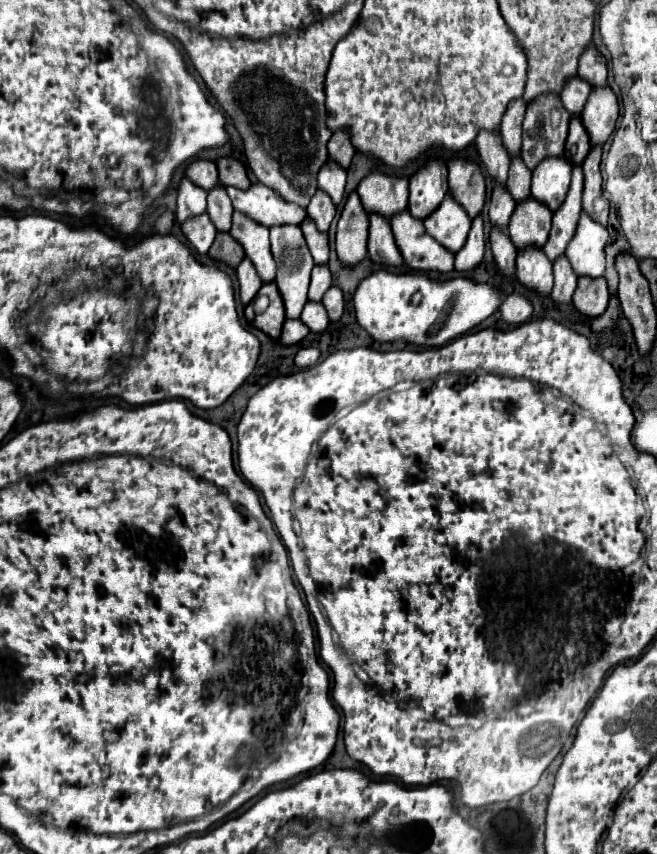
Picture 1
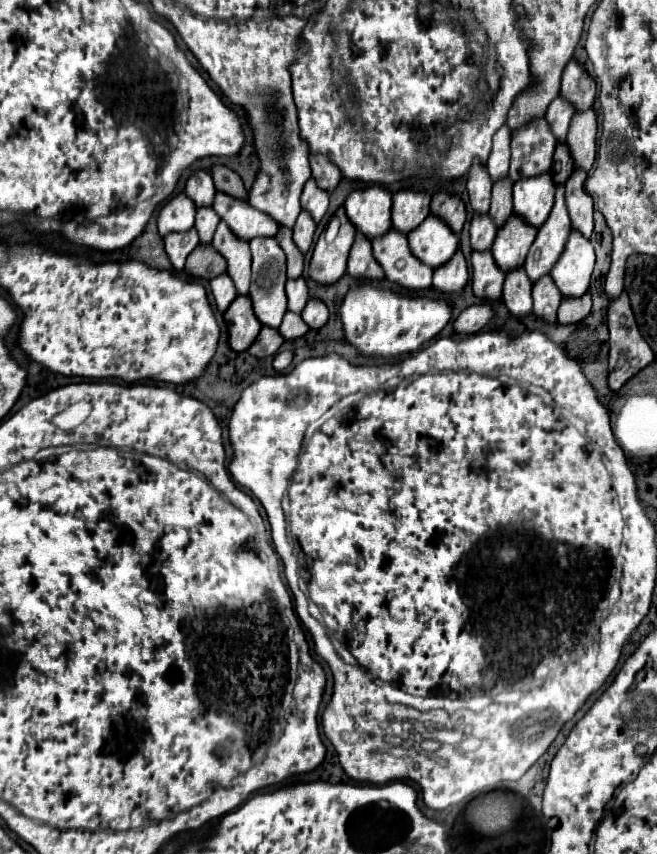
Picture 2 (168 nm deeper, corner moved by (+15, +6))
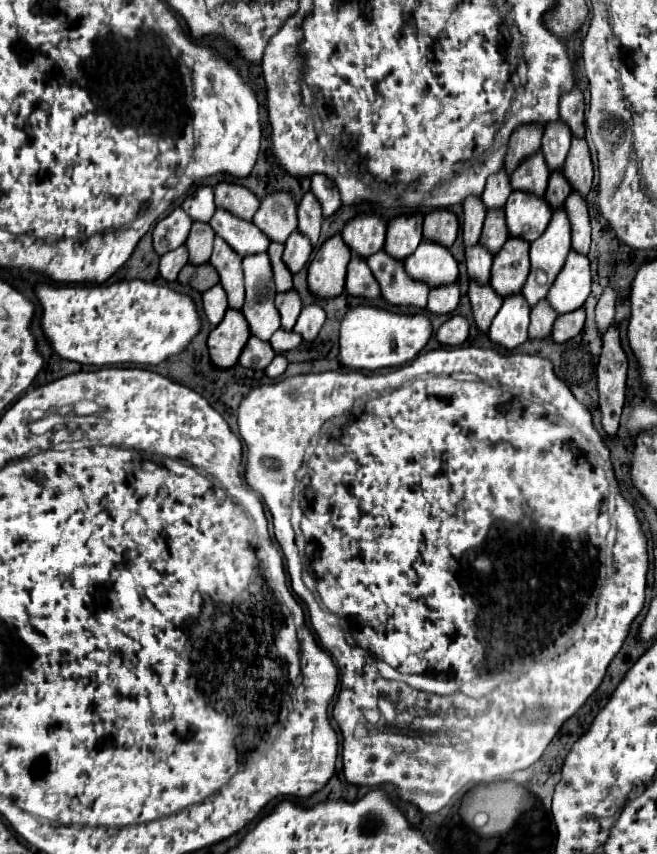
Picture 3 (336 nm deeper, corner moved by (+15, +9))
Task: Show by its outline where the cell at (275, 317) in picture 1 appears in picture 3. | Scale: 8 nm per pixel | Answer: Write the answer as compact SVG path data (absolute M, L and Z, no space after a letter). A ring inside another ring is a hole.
M227 311L223 321L209 333L207 351L211 363L221 367L233 367L249 339L249 327L245 327L245 317L241 311Z

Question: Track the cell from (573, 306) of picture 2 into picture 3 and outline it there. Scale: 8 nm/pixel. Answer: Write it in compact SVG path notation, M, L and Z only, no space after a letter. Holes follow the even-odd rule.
M577 309L569 315L557 317L557 321L553 325L553 333L551 333L553 343L567 343L575 335L579 335L581 329L583 329L583 321L585 321L585 311L583 309Z

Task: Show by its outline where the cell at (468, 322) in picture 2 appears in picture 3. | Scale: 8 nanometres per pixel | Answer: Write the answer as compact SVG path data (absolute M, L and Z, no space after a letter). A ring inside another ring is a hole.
M451 317L437 329L435 339L443 347L459 347L467 339L467 335L469 335L469 323L463 317Z

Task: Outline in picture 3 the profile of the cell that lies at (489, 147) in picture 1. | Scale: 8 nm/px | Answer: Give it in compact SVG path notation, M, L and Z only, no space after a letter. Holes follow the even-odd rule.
M467 197L463 203L463 245L471 247L479 241L485 221L485 207L481 207L479 197Z

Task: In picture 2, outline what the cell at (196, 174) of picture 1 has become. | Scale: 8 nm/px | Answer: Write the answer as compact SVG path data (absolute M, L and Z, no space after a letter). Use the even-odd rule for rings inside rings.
M197 170L187 178L185 184L185 194L189 198L193 198L193 202L197 206L211 206L213 204L213 196L215 196L215 184L209 172L205 170Z

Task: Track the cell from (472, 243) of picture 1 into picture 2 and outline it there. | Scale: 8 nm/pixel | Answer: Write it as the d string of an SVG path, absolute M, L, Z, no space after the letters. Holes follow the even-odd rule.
M457 248L457 252L453 254L453 258L441 266L437 266L435 274L433 274L433 286L441 292L453 292L459 294L463 290L463 286L467 284L469 272L467 272L467 260L461 252L461 248Z

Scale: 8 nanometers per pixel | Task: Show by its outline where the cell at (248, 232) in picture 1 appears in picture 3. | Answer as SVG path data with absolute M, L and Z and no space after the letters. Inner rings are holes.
M215 239L215 249L209 261L215 271L221 277L221 287L227 293L229 309L241 309L245 289L243 289L243 271L241 271L241 259L229 251L227 243L221 243L221 239Z

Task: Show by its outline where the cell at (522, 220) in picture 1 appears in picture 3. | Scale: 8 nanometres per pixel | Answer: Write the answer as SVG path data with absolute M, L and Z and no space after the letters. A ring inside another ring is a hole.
M509 239L501 253L493 257L491 287L497 295L509 297L523 289L529 275L529 243L523 239Z

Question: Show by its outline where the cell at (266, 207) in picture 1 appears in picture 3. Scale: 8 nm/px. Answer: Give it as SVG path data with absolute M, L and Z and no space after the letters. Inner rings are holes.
M217 209L209 225L213 227L215 235L219 235L239 257L265 253L269 247L269 239L265 239L265 235L261 235L253 223L245 223L243 219L229 215L229 211Z

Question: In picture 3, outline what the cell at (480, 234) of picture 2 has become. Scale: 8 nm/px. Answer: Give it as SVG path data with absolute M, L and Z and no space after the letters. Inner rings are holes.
M479 243L473 245L473 247L469 247L469 251L465 251L465 263L467 263L467 275L469 275L469 279L475 281L475 283L479 283L479 285L489 283L491 261L493 261L493 257Z

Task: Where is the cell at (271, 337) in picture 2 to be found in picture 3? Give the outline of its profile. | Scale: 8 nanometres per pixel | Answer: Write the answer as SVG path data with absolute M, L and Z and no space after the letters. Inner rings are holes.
M251 337L239 357L239 365L259 371L259 369L265 369L273 361L273 357L275 357L275 353L269 347L269 343L261 343L261 339Z

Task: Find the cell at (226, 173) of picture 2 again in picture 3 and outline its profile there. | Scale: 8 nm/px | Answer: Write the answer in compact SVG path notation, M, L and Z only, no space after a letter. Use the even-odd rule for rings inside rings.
M219 183L215 187L215 205L243 221L251 221L255 211L259 209L259 199L243 185Z

